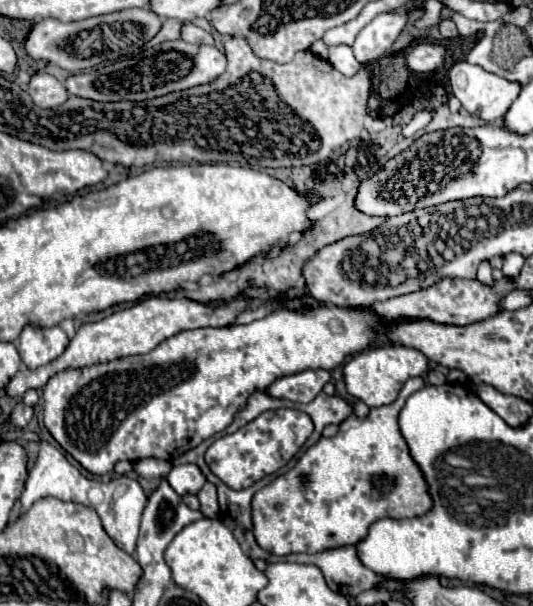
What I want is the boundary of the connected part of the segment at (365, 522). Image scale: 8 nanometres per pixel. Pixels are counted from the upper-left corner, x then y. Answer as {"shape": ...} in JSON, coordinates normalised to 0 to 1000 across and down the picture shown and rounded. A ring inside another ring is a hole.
{"shape":[[[777,622],[762,629],[762,635],[754,635],[739,665],[698,672],[683,691],[660,682],[638,698],[638,708],[627,721],[600,721],[597,731],[589,731],[540,781],[518,787],[499,804],[492,804],[473,823],[473,863],[480,896],[514,916],[600,913],[627,903],[668,899],[687,886],[690,870],[717,853],[762,856],[799,847],[811,837],[803,804],[788,771],[769,754],[765,734],[747,708],[747,682],[758,672],[758,662],[792,639],[795,625]],[[567,784],[578,784],[578,790],[567,794]]]}

